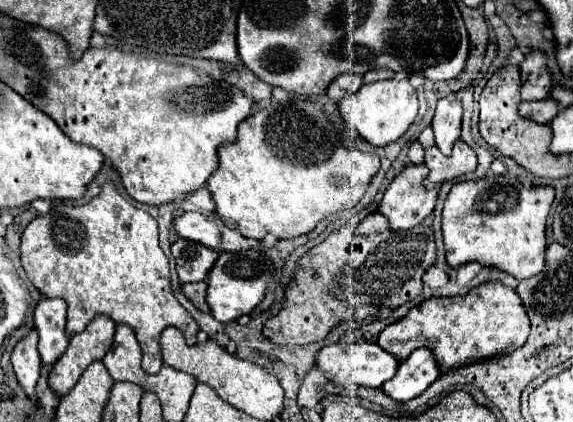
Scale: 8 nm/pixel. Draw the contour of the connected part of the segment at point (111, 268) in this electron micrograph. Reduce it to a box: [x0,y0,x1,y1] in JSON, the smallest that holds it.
[20,182,198,374]

